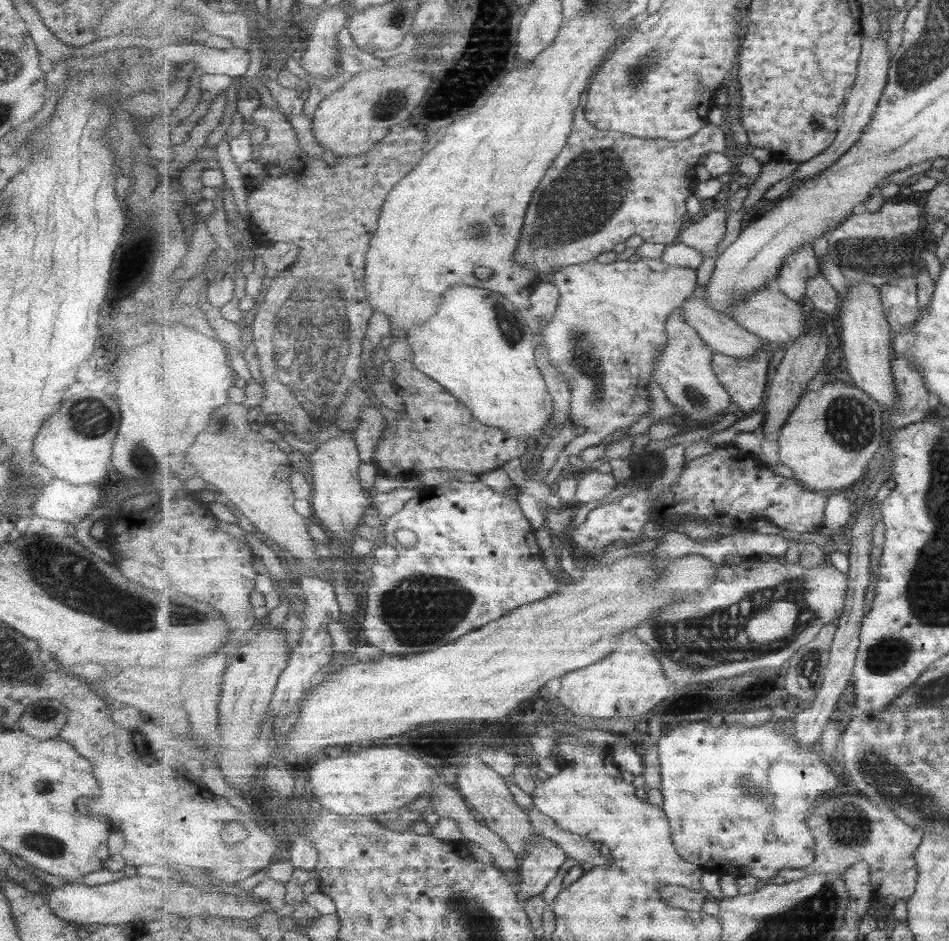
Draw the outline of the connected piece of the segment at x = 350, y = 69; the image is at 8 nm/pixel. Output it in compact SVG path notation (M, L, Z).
M348 27L343 28L338 41L340 68L343 76L355 76L364 70L385 66L385 61L357 46Z

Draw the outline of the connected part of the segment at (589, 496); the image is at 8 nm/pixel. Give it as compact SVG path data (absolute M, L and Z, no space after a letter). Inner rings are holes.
M588 468L580 472L578 479L578 491L576 500L581 503L589 504L589 502L597 502L604 498L610 498L615 492L618 480L612 473L598 472Z

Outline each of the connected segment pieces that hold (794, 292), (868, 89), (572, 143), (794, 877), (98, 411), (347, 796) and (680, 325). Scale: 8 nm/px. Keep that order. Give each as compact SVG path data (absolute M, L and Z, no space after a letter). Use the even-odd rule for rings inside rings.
M805 243L783 263L782 270L776 277L778 289L793 301L803 301L807 292L808 280L821 271L819 258L814 251L814 245Z
M886 26L878 38L869 38L863 34L862 58L858 64L859 76L857 82L855 82L855 88L851 88L851 96L847 96L847 104L845 104L847 108L842 109L840 127L834 143L826 151L823 151L821 155L817 155L814 159L799 164L791 177L777 182L768 189L764 194L764 199L773 201L774 203L779 202L779 198L785 192L789 192L795 182L799 182L799 180L803 180L807 176L819 175L821 170L825 171L825 169L829 169L829 167L835 164L836 160L839 160L839 157L843 156L860 139L860 136L868 128L868 124L871 122L877 105L883 96L885 85L888 83L888 74L892 59L889 48L887 48L888 36L889 31L886 30Z
M582 107L575 111L575 120L566 147L559 154L543 178L527 210L527 224L523 228L521 245L514 260L528 264L537 271L538 280L547 283L553 276L553 268L589 262L599 254L611 252L617 244L625 243L631 236L639 236L644 242L673 245L678 242L683 224L689 218L687 198L693 196L697 184L689 177L691 168L699 165L700 158L708 152L728 150L727 136L723 128L713 123L705 126L689 138L680 141L639 138L625 132L599 130L587 120Z
M842 788L841 796L837 798L824 798L819 804L819 808L815 809L813 816L808 816L808 825L814 834L816 840L816 859L810 866L795 869L784 868L780 870L779 876L783 877L786 882L798 881L802 878L818 875L818 874L830 874L837 875L844 880L845 871L853 864L865 861L870 864L871 880L873 897L875 900L882 901L884 904L893 906L895 900L909 900L910 896L916 891L918 886L918 864L916 860L916 853L922 843L923 837L926 835L924 830L913 829L902 818L899 818L897 814L885 809L881 809L878 805L875 805L855 789Z
M85 392L83 396L79 394L79 398L73 396L62 400L59 410L43 421L34 438L32 451L35 461L55 472L57 478L73 486L93 484L101 476L105 476L110 466L111 442L117 434L117 426L119 426L119 410L113 400L111 408L105 408L103 400L97 402L96 399L85 396ZM79 420L83 420L85 424L79 424Z
M391 746L369 748L333 760L325 758L307 766L313 766L308 770L311 780L307 780L307 784L314 788L313 795L320 806L343 815L374 815L405 807L431 793L433 778L437 778L437 772L422 758Z
M683 310L673 312L666 325L670 340L656 358L655 382L661 386L668 400L689 418L700 423L708 422L708 425L718 423L724 419L722 414L731 406L732 398L715 374L711 349L699 336L698 330L687 324Z

